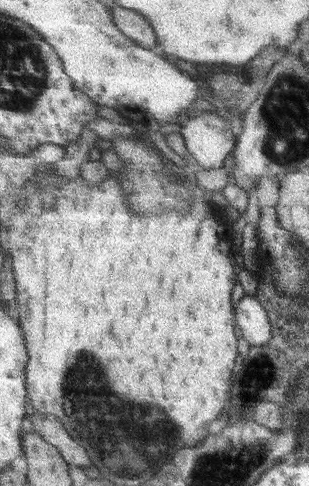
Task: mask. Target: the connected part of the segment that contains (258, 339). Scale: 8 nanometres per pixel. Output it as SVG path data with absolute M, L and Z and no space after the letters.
M244 295L235 307L236 324L242 330L242 337L250 344L262 348L273 338L269 314L254 295Z

